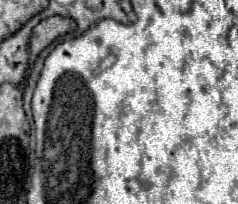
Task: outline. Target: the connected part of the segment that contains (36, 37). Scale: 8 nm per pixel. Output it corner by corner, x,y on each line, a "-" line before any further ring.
49,16
45,20
41,20
33,32
31,32
31,38
29,38
29,58
35,60
37,54
47,48
57,36
63,36
67,32
75,30
75,22
71,18
63,18
63,16

